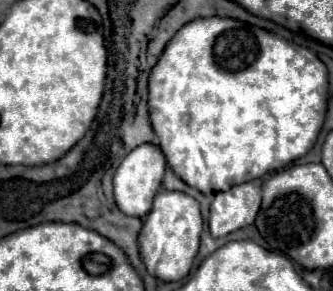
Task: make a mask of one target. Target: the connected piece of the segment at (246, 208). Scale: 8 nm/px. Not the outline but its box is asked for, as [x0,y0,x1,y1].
[209,179,261,237]

